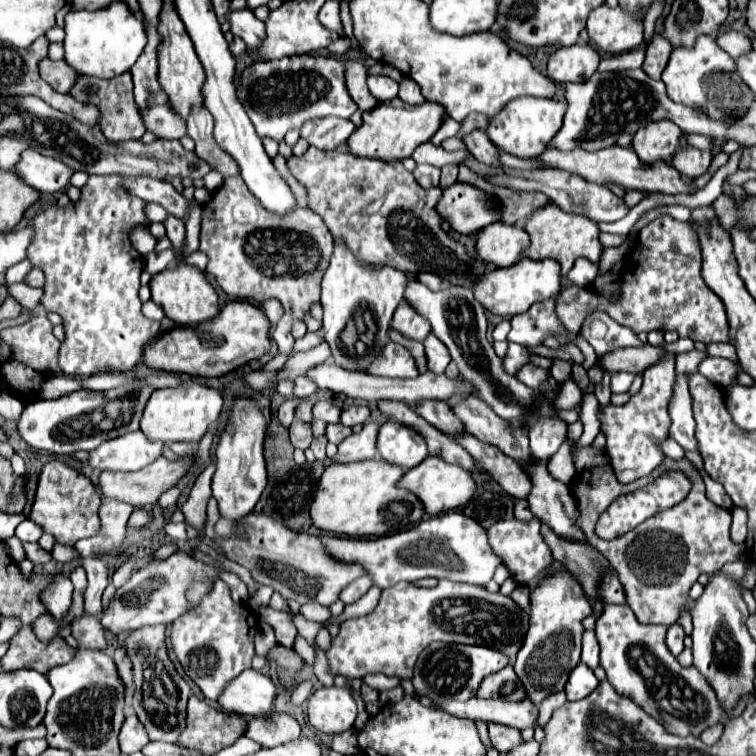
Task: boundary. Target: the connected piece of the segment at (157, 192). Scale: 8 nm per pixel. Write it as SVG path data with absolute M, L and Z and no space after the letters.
M131 176L123 178L123 186L133 194L139 196L145 202L157 202L161 204L171 216L185 218L187 216L187 200L165 180L153 180L143 176Z

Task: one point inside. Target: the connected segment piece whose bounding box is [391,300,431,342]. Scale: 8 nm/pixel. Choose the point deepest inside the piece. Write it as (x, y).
(407, 320)

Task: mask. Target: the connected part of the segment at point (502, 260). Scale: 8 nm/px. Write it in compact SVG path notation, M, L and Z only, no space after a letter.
M501 222L485 226L477 234L477 258L485 260L485 264L493 264L495 268L513 266L523 250L529 246L529 236L521 226L507 226Z

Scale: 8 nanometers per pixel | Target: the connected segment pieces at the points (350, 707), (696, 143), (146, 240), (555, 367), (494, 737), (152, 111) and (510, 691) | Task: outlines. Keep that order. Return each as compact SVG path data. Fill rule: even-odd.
M317 688L307 700L307 718L313 728L325 734L341 734L353 728L357 704L347 688Z
M684 134L688 143L700 150L711 150L711 139L699 134Z
M139 226L139 228L135 228L135 230L131 232L131 240L133 240L133 244L135 244L135 250L137 250L139 254L143 254L143 256L151 254L151 252L155 250L155 244L157 244L157 238L153 238L143 226Z
M549 358L551 360L551 376L563 384L569 378L569 362L563 358Z
M487 724L487 726L489 726L489 740L499 752L509 752L513 746L523 742L517 728L509 728L503 724Z
M169 104L147 108L143 112L143 122L149 132L165 140L179 140L187 134L185 122L177 116L177 112L173 112L173 108L169 108Z
M507 664L503 670L489 674L479 690L477 690L477 698L499 698L499 700L525 700L525 688L521 684L521 680L517 678L515 670L511 664Z

